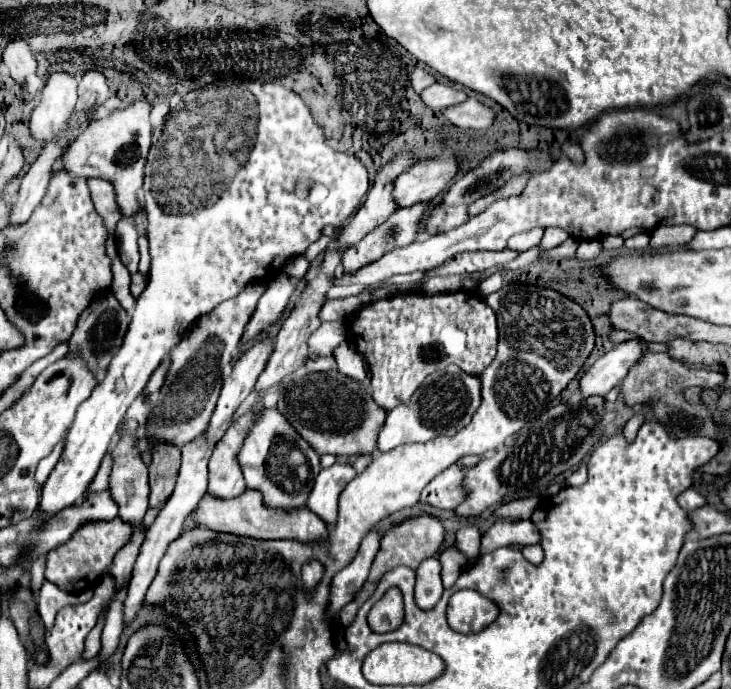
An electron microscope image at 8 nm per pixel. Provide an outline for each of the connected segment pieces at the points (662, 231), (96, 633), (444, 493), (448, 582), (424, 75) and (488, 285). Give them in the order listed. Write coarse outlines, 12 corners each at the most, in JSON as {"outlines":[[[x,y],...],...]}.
{"outlines":[[[688,224],[658,226],[652,248],[686,246],[698,230]],[[104,620],[86,638],[84,658],[96,658],[102,650],[100,634]],[[462,466],[422,490],[420,502],[448,510],[464,500]],[[456,548],[440,552],[444,588],[452,588],[468,562]],[[424,68],[412,74],[412,86],[420,94],[436,82],[436,76]],[[500,274],[486,278],[478,288],[482,295],[502,288]]]}

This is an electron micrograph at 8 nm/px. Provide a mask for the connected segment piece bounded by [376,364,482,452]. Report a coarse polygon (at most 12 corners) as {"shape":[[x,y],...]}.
{"shape":[[452,364],[388,412],[376,446],[454,436],[480,380]]}

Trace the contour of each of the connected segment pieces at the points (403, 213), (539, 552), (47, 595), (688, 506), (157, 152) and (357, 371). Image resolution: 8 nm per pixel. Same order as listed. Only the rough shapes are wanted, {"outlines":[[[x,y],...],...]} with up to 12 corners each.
{"outlines":[[[430,202],[394,212],[342,252],[346,272],[418,238]],[[540,544],[524,546],[522,554],[528,562],[540,564],[544,550]],[[52,582],[38,593],[38,612],[44,626],[54,626],[58,610],[84,604],[92,590],[66,594]],[[694,488],[678,496],[678,504],[692,512],[706,504]],[[282,84],[152,136],[152,256],[42,486],[84,498],[190,326],[342,226],[368,172]],[[342,342],[334,360],[338,372],[370,390],[368,364]]]}

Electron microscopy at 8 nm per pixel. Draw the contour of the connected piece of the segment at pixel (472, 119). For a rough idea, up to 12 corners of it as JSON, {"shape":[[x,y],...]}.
{"shape":[[476,98],[444,110],[464,130],[486,130],[496,112]]}

